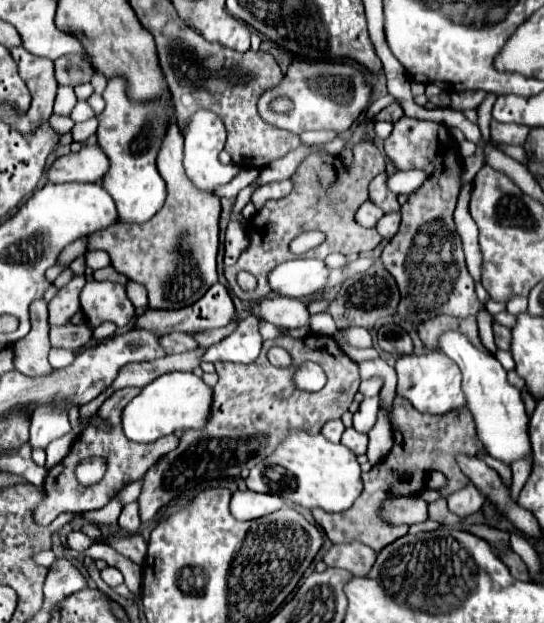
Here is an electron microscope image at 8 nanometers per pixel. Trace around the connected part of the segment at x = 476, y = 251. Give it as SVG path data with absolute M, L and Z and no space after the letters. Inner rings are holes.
M470 184L461 188L458 206L454 212L454 224L456 224L456 232L462 240L468 272L478 280L480 278L480 248L478 248L478 228L468 212L468 200L470 200L471 193L472 186Z

